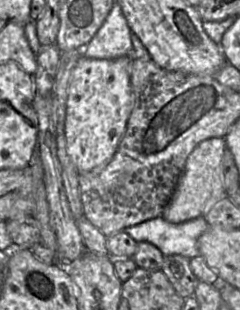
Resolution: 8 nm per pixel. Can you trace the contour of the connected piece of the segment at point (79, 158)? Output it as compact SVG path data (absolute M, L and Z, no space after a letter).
M84 55L70 78L66 119L66 149L79 174L99 174L112 160L133 109L131 56L93 59Z

